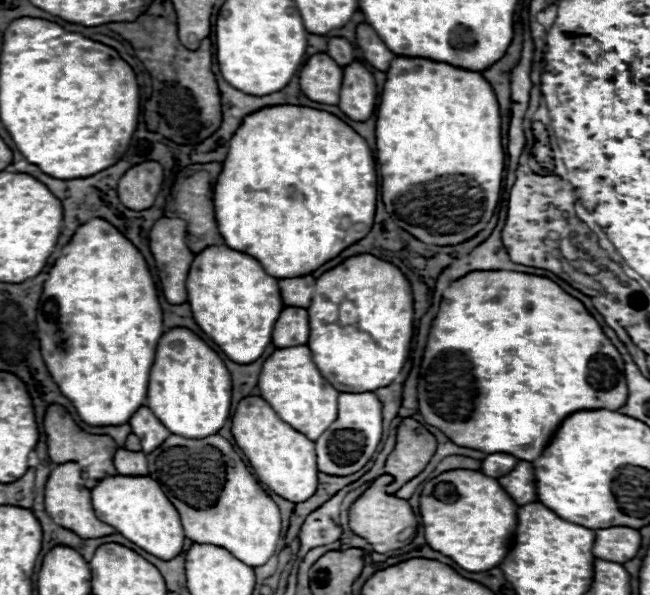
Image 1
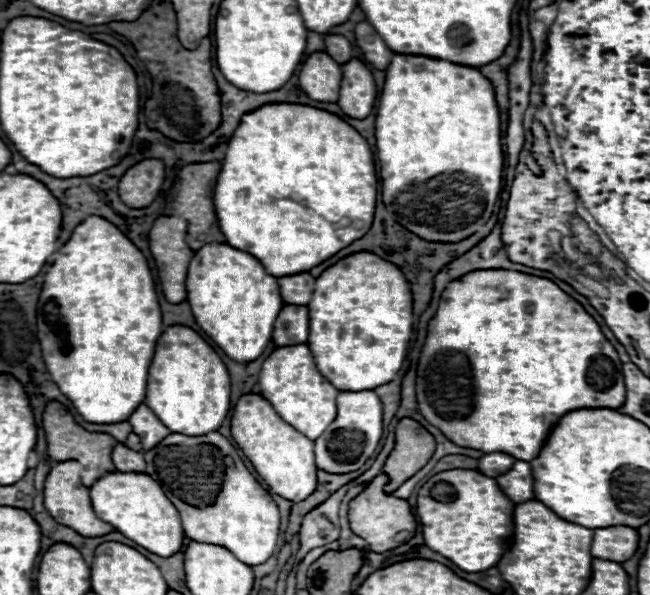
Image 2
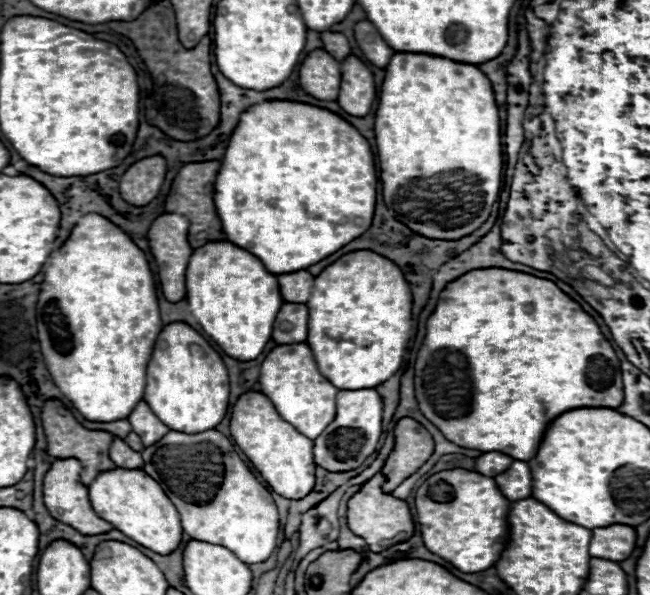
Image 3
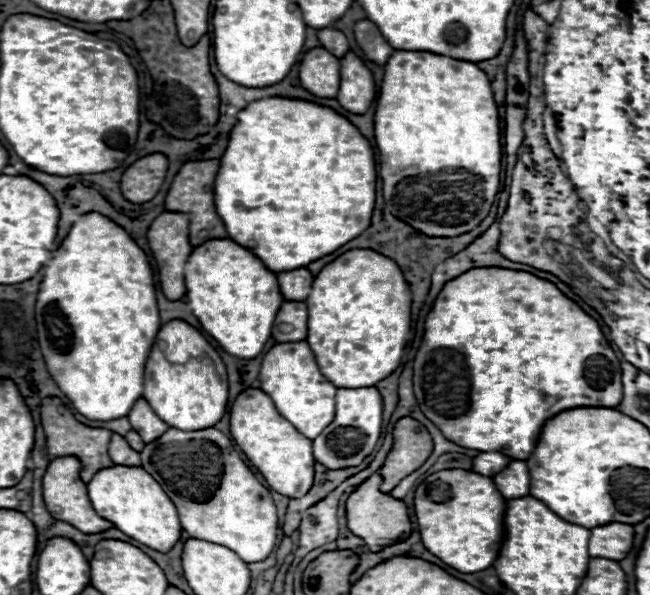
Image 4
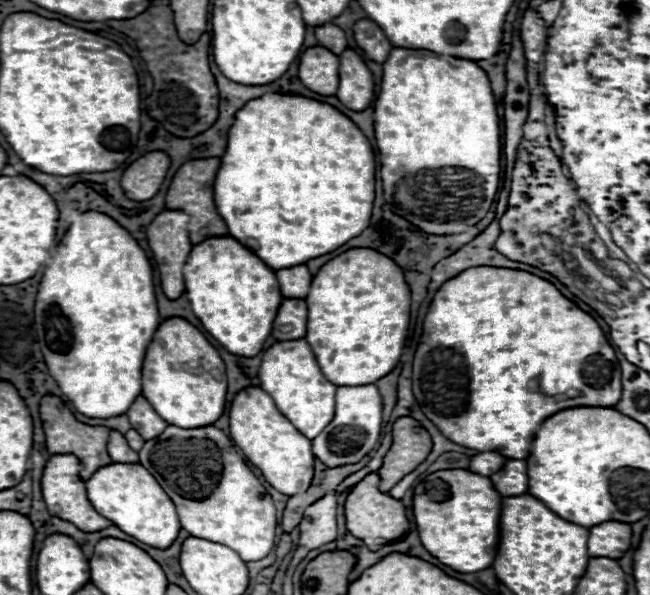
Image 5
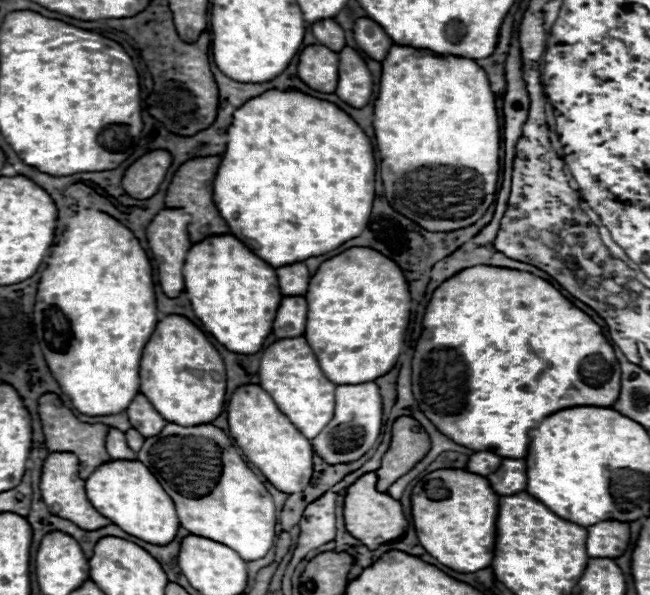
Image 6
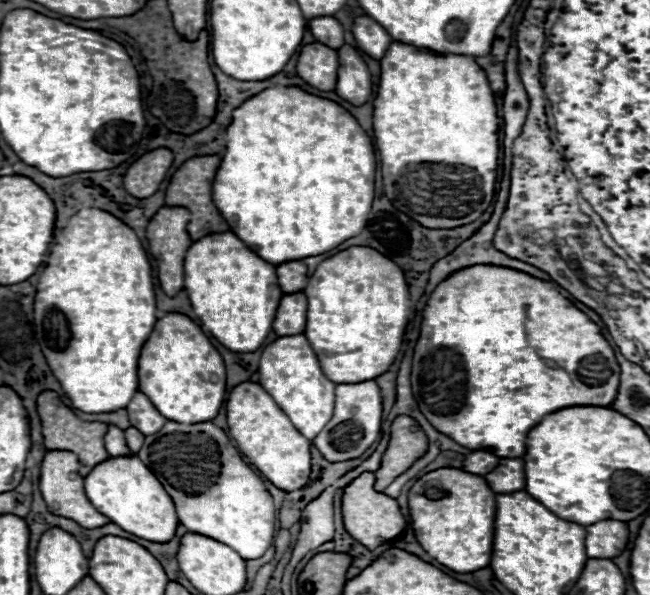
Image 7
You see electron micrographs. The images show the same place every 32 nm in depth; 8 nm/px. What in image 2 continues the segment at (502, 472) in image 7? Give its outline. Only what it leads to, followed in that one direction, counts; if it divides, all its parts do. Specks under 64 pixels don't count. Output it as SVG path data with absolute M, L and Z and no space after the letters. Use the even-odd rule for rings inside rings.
M516 460L512 470L498 476L496 482L498 486L502 486L506 496L510 496L510 500L516 504L534 500L534 476L532 476L530 462Z

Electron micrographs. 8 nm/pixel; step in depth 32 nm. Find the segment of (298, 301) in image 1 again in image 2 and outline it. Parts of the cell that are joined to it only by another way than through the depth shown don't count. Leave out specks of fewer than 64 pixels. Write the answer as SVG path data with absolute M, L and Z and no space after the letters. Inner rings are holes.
M296 274L278 278L280 294L284 304L304 304L308 306L314 292L314 278L310 274Z

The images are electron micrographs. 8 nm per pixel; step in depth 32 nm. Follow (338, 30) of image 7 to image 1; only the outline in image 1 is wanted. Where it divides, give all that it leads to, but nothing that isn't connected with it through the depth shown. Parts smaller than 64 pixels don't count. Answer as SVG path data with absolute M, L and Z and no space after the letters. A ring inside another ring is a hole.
M330 38L328 40L328 56L338 64L338 66L346 66L350 62L354 62L354 48L350 46L348 40L344 38Z

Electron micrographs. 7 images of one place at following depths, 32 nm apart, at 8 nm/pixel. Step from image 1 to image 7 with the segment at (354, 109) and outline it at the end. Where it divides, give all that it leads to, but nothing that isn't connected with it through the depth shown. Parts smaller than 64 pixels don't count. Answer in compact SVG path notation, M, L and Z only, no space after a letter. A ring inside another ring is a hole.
M344 44L338 50L338 88L336 94L354 104L354 106L362 106L368 102L370 94L372 94L372 76L368 72L366 62L362 60L362 56L348 44Z

